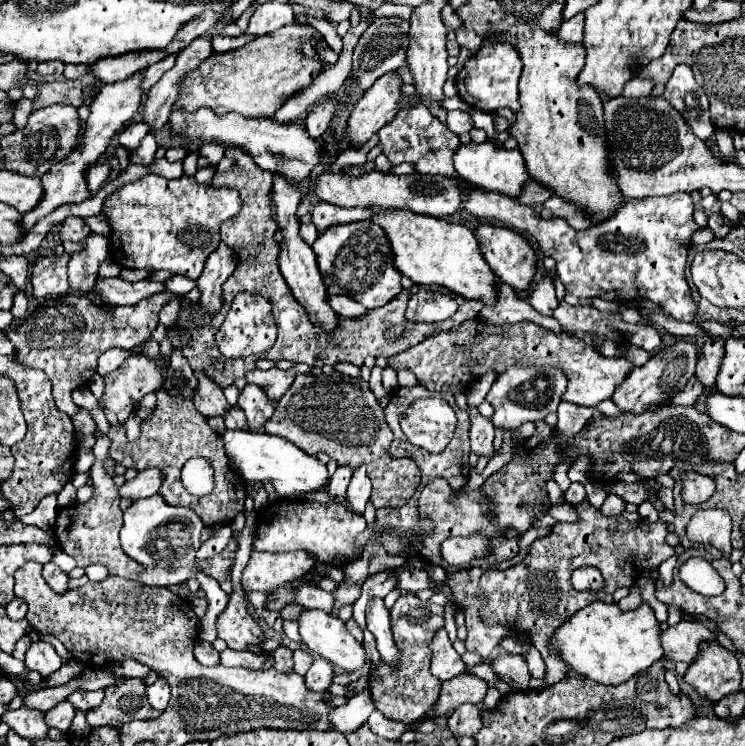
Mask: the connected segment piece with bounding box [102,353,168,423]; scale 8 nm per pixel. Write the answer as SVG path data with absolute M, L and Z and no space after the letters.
M130 353L126 361L106 375L106 393L102 403L118 415L118 421L124 423L132 409L138 407L140 399L146 393L158 391L162 385L162 367L168 367L168 361L148 359L144 353Z

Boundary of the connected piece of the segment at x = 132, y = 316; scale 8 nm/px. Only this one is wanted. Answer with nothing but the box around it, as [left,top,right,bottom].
[10,293,172,417]

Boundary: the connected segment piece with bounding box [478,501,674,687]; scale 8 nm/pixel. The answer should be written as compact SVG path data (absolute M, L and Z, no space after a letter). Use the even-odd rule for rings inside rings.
M588 501L578 505L576 513L580 517L578 523L558 523L552 529L552 535L536 539L530 553L518 567L512 567L510 571L488 569L480 577L480 595L486 597L486 605L478 609L480 619L484 623L506 623L506 619L518 619L518 631L530 633L534 647L540 651L546 663L546 687L562 681L568 675L568 665L560 655L556 655L554 649L550 649L550 639L558 627L576 611L598 599L613 603L614 591L630 587L636 569L656 569L664 559L674 555L674 547L666 541L668 523L662 519L656 523L630 523L622 515L604 517ZM582 565L602 569L606 579L602 591L574 591L574 587L570 587L570 573Z

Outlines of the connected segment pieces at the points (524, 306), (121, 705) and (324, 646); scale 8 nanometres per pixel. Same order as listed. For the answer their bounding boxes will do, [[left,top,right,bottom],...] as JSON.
[[480,279,562,335],[86,679,160,727],[298,609,366,673]]

